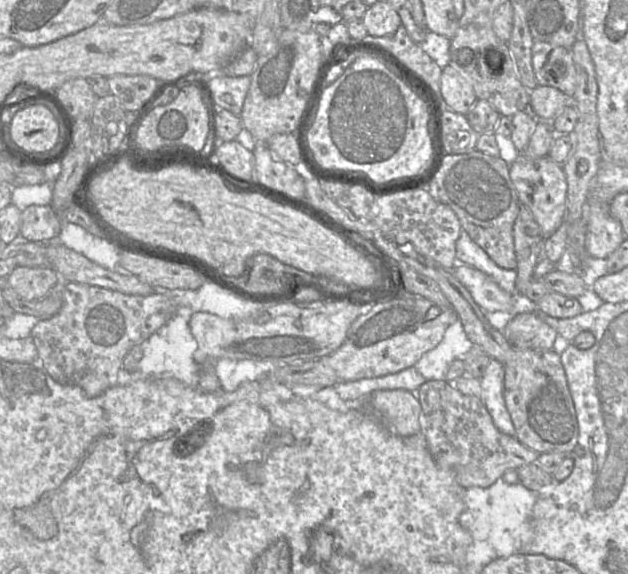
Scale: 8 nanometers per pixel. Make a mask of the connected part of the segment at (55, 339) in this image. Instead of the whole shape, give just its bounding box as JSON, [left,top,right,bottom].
[31,282,177,398]

